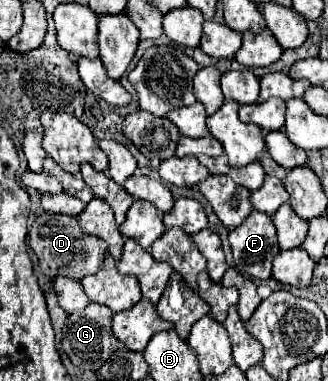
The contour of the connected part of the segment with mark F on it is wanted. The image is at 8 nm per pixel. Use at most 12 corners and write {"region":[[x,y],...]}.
{"region":[[269,215],[229,233],[241,275],[271,277],[279,245]]}

